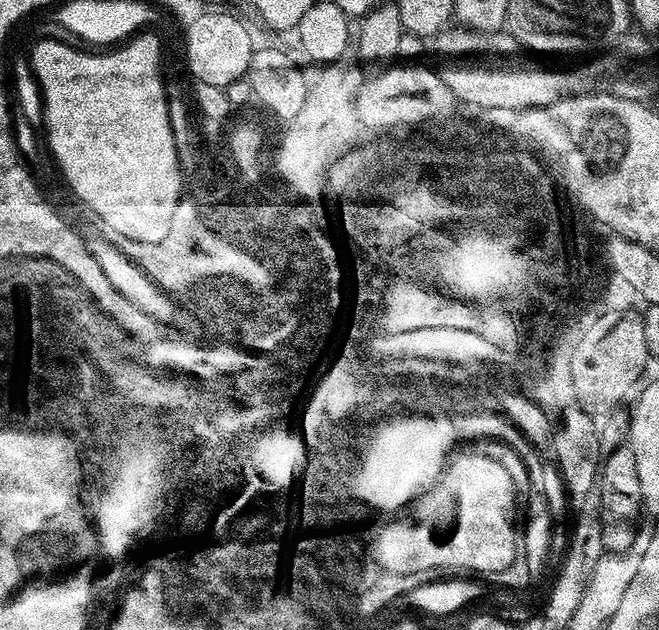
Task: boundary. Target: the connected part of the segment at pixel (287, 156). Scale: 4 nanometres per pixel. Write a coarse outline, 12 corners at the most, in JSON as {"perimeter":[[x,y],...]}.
{"perimeter":[[307,65],[306,99],[285,121],[280,170],[318,194],[326,166],[359,143],[366,78]]}

